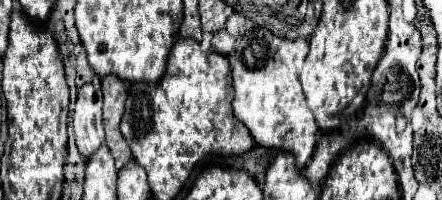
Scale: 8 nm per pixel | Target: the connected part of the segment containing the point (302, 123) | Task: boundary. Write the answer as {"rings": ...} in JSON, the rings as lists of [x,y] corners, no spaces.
{"rings":[[[252,28],[244,40],[236,42],[236,52],[230,56],[234,78],[234,116],[248,128],[258,146],[292,152],[296,168],[304,170],[316,148],[316,120],[306,104],[300,72],[308,54],[306,40],[286,40],[262,28]]]}

